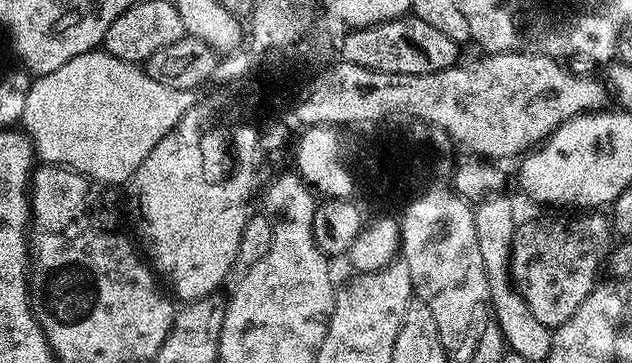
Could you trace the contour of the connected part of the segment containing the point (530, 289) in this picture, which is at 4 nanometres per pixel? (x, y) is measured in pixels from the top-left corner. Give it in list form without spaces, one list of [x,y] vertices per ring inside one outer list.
[[[586,213],[583,214],[586,216],[576,219],[538,219],[521,222],[517,226],[512,246],[512,282],[526,305],[530,305],[530,313],[534,313],[534,317],[538,317],[542,325],[555,329],[570,321],[570,317],[578,313],[578,307],[598,286],[598,280],[601,278],[600,263],[609,262],[614,246],[614,226],[605,214],[600,214],[602,213]]]

